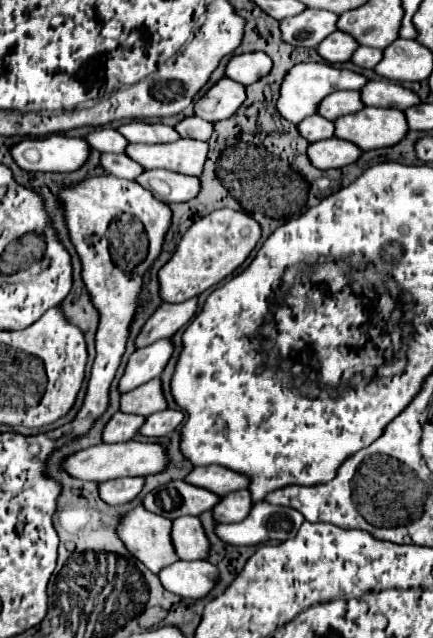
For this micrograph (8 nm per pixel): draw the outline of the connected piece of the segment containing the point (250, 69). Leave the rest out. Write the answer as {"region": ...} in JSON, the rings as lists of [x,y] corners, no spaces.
{"region":[[[243,53],[243,55],[233,55],[227,61],[225,75],[241,85],[251,85],[257,79],[265,77],[265,73],[271,67],[271,59],[265,53]]]}

